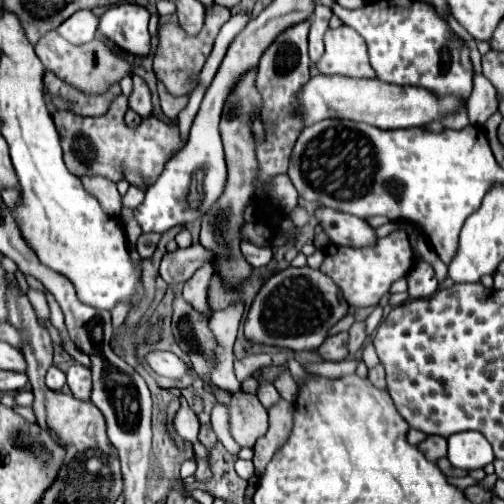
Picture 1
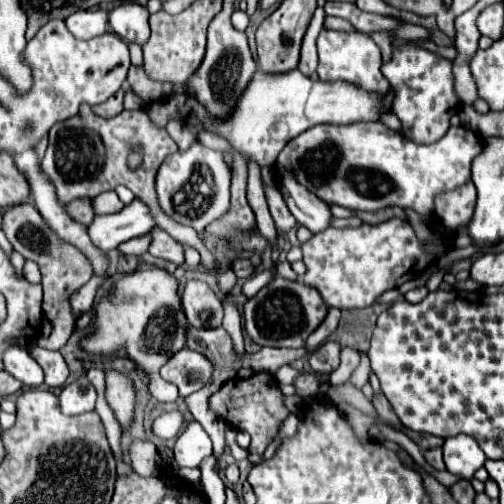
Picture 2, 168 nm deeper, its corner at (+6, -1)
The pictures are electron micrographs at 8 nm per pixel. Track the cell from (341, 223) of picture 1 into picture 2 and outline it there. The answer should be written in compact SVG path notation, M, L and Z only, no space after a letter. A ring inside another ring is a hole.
M286 172L282 176L280 192L282 192L290 212L294 214L294 218L308 230L322 232L332 226L334 216L330 212L330 206L326 202L322 202L318 196L310 194L304 186L298 186L298 182L294 182L294 176L290 172Z

